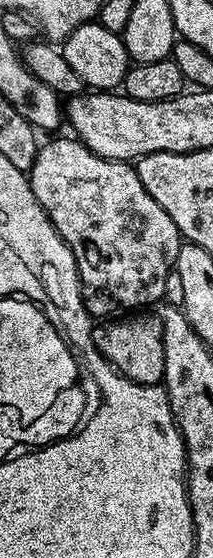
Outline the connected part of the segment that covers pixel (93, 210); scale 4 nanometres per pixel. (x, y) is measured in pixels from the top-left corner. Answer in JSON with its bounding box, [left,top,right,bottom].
[27,137,182,320]

